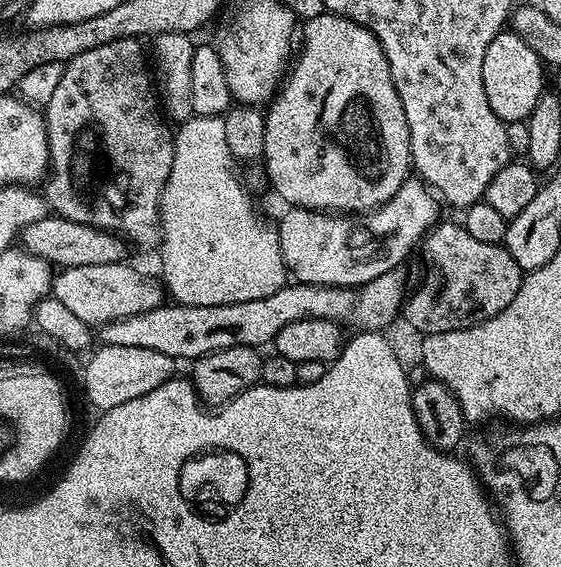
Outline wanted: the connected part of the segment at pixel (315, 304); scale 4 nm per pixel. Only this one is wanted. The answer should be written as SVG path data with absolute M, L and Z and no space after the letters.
M398 269L389 271L362 287L321 287L294 281L268 297L232 305L163 305L151 311L136 313L127 319L101 324L99 331L102 332L99 335L97 332L96 339L102 345L156 349L156 353L164 353L171 361L193 361L213 351L233 347L262 349L265 343L266 346L273 344L280 329L284 329L284 325L292 325L292 321L331 319L336 324L354 327L358 331L381 332L386 329L382 327L388 326L397 315L399 318L403 310L408 286L406 287L406 279L402 273Z

